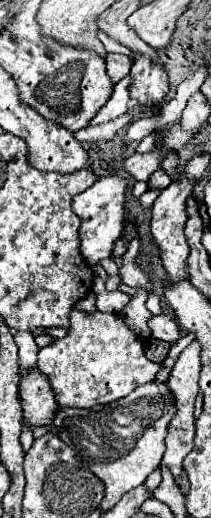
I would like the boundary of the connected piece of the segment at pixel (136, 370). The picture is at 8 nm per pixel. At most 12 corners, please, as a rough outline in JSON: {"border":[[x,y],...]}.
{"border":[[73,307],[39,349],[59,405],[127,397],[161,369],[121,315]]}

